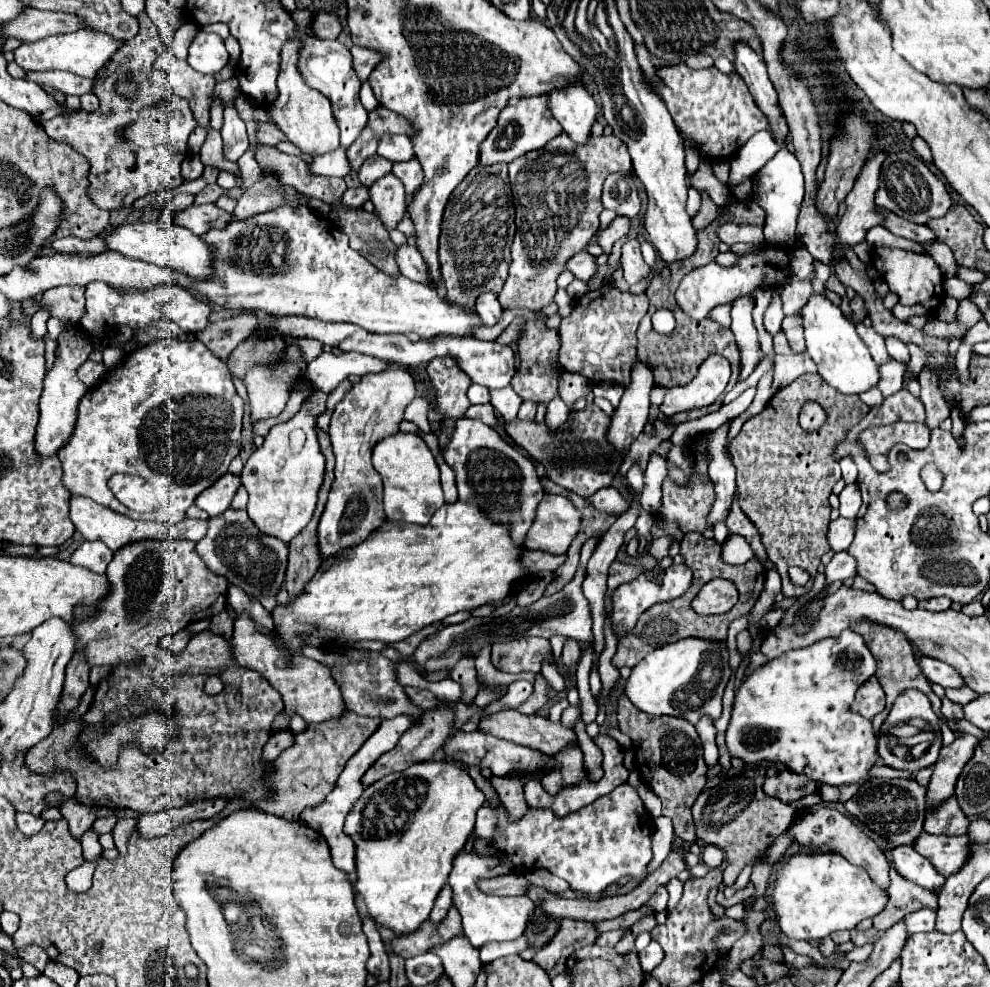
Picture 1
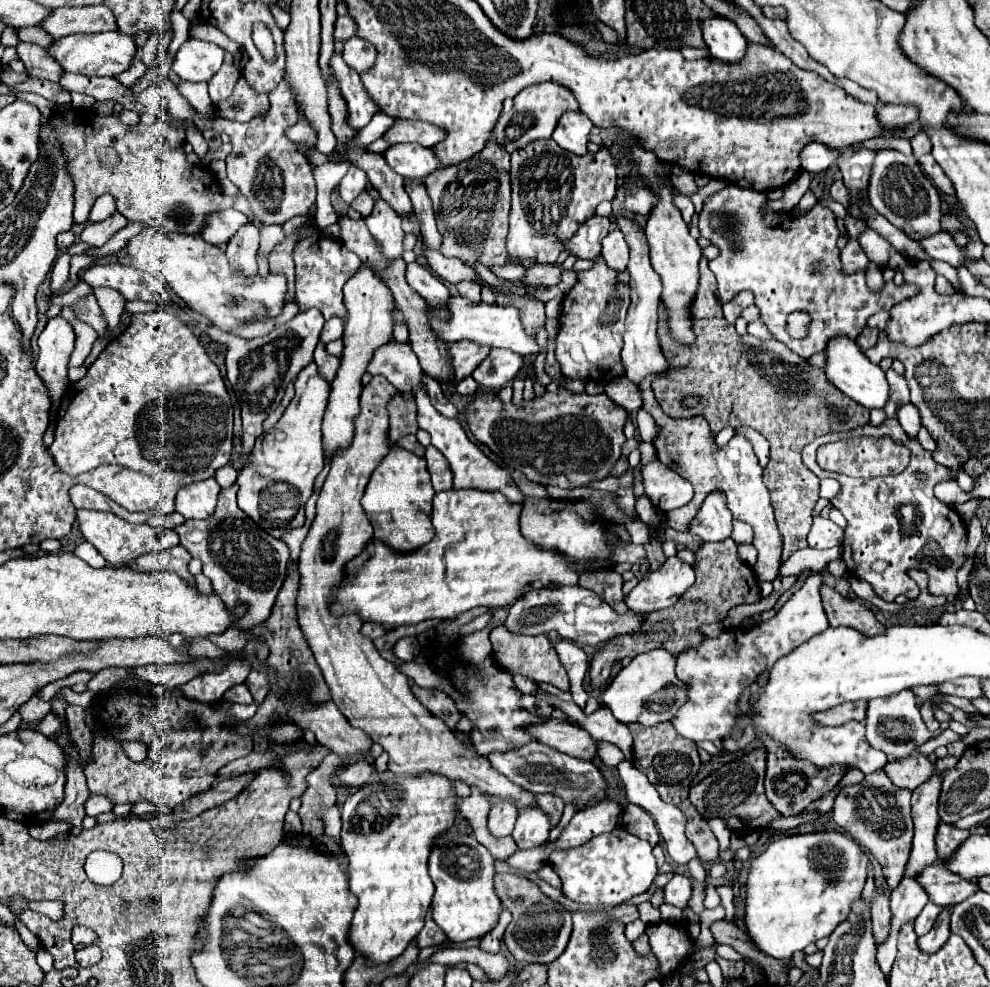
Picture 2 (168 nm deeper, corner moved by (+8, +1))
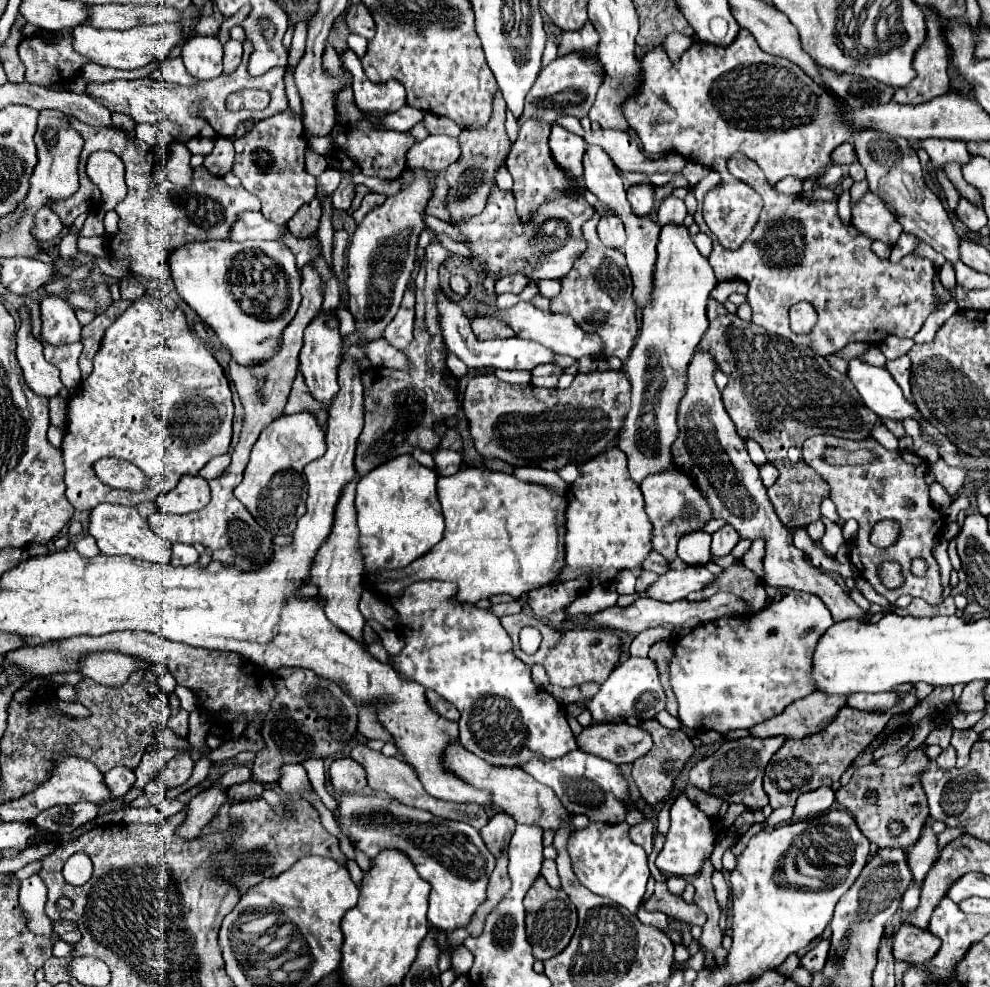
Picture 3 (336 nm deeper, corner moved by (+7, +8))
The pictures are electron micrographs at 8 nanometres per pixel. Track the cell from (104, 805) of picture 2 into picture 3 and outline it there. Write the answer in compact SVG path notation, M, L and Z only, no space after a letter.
M119 766L119 768L113 768L113 770L109 770L105 774L105 782L111 788L113 798L121 798L121 796L125 796L133 788L135 774L133 774L133 770Z

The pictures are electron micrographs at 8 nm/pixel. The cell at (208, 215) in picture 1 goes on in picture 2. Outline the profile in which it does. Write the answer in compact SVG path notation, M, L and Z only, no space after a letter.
M224 209L206 217L200 237L212 245L226 245L228 239L246 223L246 215L236 209Z

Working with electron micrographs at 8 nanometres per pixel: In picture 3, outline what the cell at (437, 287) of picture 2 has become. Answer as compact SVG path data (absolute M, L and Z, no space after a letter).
M443 292L437 294L439 296L439 312L441 312L441 328L443 328L443 338L445 344L451 352L455 352L467 366L471 368L493 367L505 368L505 370L533 370L539 364L551 364L555 362L555 354L553 350L547 350L545 346L531 342L531 340L523 340L523 338L507 338L507 340L489 340L480 342L475 338L475 334L471 334L471 326L469 320L463 316L461 308L457 304L453 304L451 300L447 300L443 296Z

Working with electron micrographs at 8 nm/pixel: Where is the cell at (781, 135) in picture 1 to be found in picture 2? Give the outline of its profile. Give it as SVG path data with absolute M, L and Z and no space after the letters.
M724 17L706 19L702 23L702 33L714 59L724 63L738 63L742 61L742 57L746 57L748 41L732 21Z

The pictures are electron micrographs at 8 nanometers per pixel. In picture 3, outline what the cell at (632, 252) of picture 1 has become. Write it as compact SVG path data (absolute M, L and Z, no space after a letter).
M605 212L597 224L597 232L599 238L605 246L611 248L623 248L625 244L625 230L623 230L623 222L615 216L615 212Z

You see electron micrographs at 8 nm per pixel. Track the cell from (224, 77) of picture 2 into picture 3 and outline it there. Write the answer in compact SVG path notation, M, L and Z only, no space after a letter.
M229 40L229 42L223 44L223 48L225 48L225 56L223 56L225 70L223 70L223 74L229 74L229 72L233 72L239 66L243 48L241 48L241 42L239 40Z

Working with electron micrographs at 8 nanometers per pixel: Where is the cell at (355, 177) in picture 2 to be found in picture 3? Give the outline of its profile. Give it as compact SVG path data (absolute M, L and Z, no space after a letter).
M343 172L343 180L341 180L339 188L331 196L333 208L335 210L349 210L353 198L355 198L355 184L351 182L351 174L349 172Z

